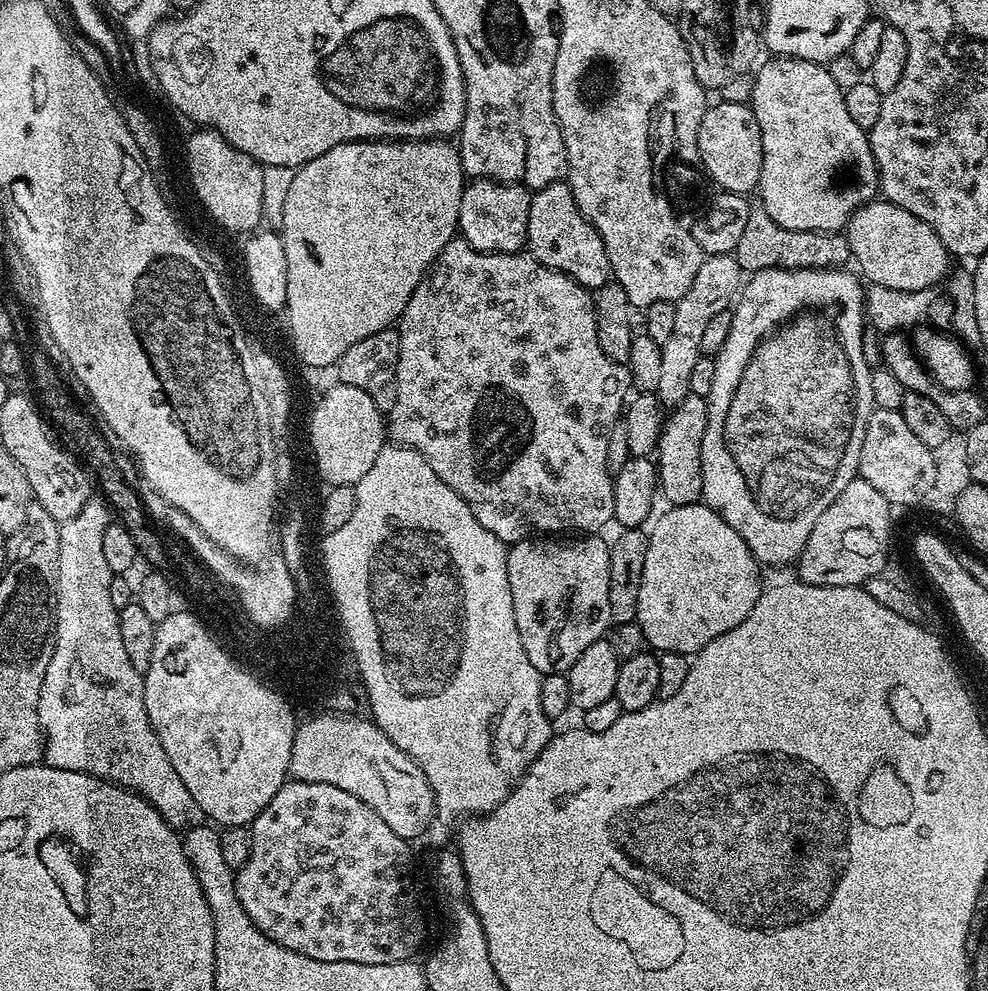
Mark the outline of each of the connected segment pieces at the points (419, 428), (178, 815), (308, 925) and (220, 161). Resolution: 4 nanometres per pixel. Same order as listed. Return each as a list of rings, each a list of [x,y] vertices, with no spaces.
[[[454,238],[440,251],[440,257],[433,262],[420,285],[414,290],[410,302],[406,302],[406,310],[401,314],[398,321],[398,331],[400,333],[400,349],[398,350],[398,370],[396,371],[396,397],[394,398],[394,406],[386,414],[387,435],[395,443],[406,448],[412,448],[418,454],[422,454],[422,458],[426,458],[426,462],[430,462],[430,470],[434,470],[434,474],[438,474],[438,478],[442,478],[442,482],[446,482],[446,486],[450,486],[450,490],[454,490],[463,498],[466,506],[470,506],[474,518],[478,518],[478,522],[482,522],[482,526],[486,526],[486,530],[490,530],[490,534],[497,536],[503,544],[511,546],[518,543],[519,540],[527,540],[537,534],[592,534],[600,530],[603,524],[609,523],[611,525],[613,523],[614,490],[612,489],[612,482],[614,476],[608,470],[608,439],[612,433],[612,428],[621,419],[626,401],[630,396],[628,388],[631,389],[633,383],[632,376],[628,372],[628,365],[619,364],[610,358],[606,358],[606,354],[602,354],[602,346],[598,346],[596,306],[593,293],[589,289],[582,287],[577,280],[570,278],[565,272],[559,272],[553,268],[548,268],[544,264],[539,264],[532,255],[525,254],[523,251],[479,252],[471,248],[462,238]]]
[[[93,494],[88,497],[86,506],[74,514],[74,518],[60,524],[56,641],[38,698],[38,718],[44,731],[43,763],[58,770],[85,772],[88,776],[97,776],[122,788],[129,788],[131,792],[147,798],[170,827],[187,830],[201,823],[202,813],[190,790],[186,790],[182,778],[178,778],[178,770],[170,766],[170,758],[166,758],[166,750],[162,750],[162,742],[154,734],[154,726],[150,726],[150,718],[146,714],[144,677],[134,670],[126,649],[122,647],[122,634],[118,630],[120,614],[114,602],[110,602],[114,573],[110,566],[106,566],[106,558],[102,555],[102,538],[109,523],[108,501],[103,495]]]
[[[289,779],[270,798],[270,802],[254,818],[250,825],[252,833],[252,845],[250,846],[250,858],[246,858],[246,866],[235,869],[236,889],[238,900],[242,902],[242,908],[246,914],[250,914],[250,920],[278,946],[286,946],[286,950],[294,950],[298,954],[306,954],[306,958],[314,958],[318,962],[358,962],[370,966],[382,966],[383,964],[403,964],[411,961],[412,956],[424,944],[424,912],[420,909],[420,900],[416,897],[416,884],[412,881],[412,847],[409,841],[403,840],[366,802],[354,798],[354,794],[346,794],[346,790],[338,790],[338,786],[330,786],[322,782],[302,782]]]
[[[197,129],[185,144],[186,156],[192,160],[194,182],[212,214],[224,224],[238,224],[249,233],[255,231],[263,221],[264,166],[211,129]]]

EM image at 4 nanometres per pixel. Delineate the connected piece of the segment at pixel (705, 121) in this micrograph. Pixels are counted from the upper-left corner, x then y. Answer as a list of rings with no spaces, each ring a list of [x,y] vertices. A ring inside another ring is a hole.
[[[716,102],[716,105],[705,107],[704,117],[702,118],[702,126],[698,126],[698,150],[700,151],[700,162],[703,168],[703,171],[708,171],[708,176],[713,180],[717,185],[717,189],[726,191],[726,192],[739,192],[741,194],[748,194],[759,185],[760,175],[762,174],[762,130],[758,130],[758,118],[754,118],[751,107],[748,104],[726,104],[723,102]]]

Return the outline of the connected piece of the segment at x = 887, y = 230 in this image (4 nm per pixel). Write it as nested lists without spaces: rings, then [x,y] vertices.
[[[877,198],[868,204],[863,204],[861,208],[857,208],[856,213],[848,220],[846,237],[851,259],[857,264],[855,267],[859,269],[863,279],[869,285],[871,285],[870,283],[877,284],[877,289],[889,288],[899,292],[921,292],[924,288],[936,288],[939,280],[944,275],[944,279],[949,275],[950,257],[946,246],[942,246],[938,234],[934,234],[934,230],[930,226],[926,226],[926,222],[922,222],[922,218],[914,218],[914,214],[910,214],[910,210],[902,210],[902,206],[894,206],[889,200]]]

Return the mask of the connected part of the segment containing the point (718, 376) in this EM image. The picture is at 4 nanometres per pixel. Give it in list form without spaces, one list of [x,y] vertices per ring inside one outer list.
[[[843,267],[767,268],[761,272],[751,273],[751,275],[747,277],[746,283],[743,285],[734,307],[731,309],[732,321],[730,322],[730,338],[726,338],[726,346],[722,346],[722,350],[717,352],[714,357],[714,386],[710,386],[710,394],[706,398],[708,402],[708,417],[706,418],[706,434],[702,434],[702,500],[708,507],[715,510],[730,527],[734,530],[738,530],[738,538],[742,538],[742,542],[746,542],[746,546],[752,551],[752,557],[764,566],[767,566],[767,564],[795,565],[796,561],[800,559],[802,550],[806,546],[806,538],[810,538],[810,530],[814,530],[814,522],[818,522],[818,517],[822,515],[822,510],[826,510],[830,506],[830,502],[834,502],[834,498],[838,498],[838,494],[842,494],[842,490],[846,490],[846,486],[850,486],[850,482],[857,479],[860,470],[862,438],[866,438],[866,422],[874,410],[872,395],[870,394],[872,369],[869,368],[866,358],[863,357],[863,334],[866,329],[865,285],[862,283],[861,277],[857,275],[855,271],[852,271],[853,273],[846,271],[847,270]]]

